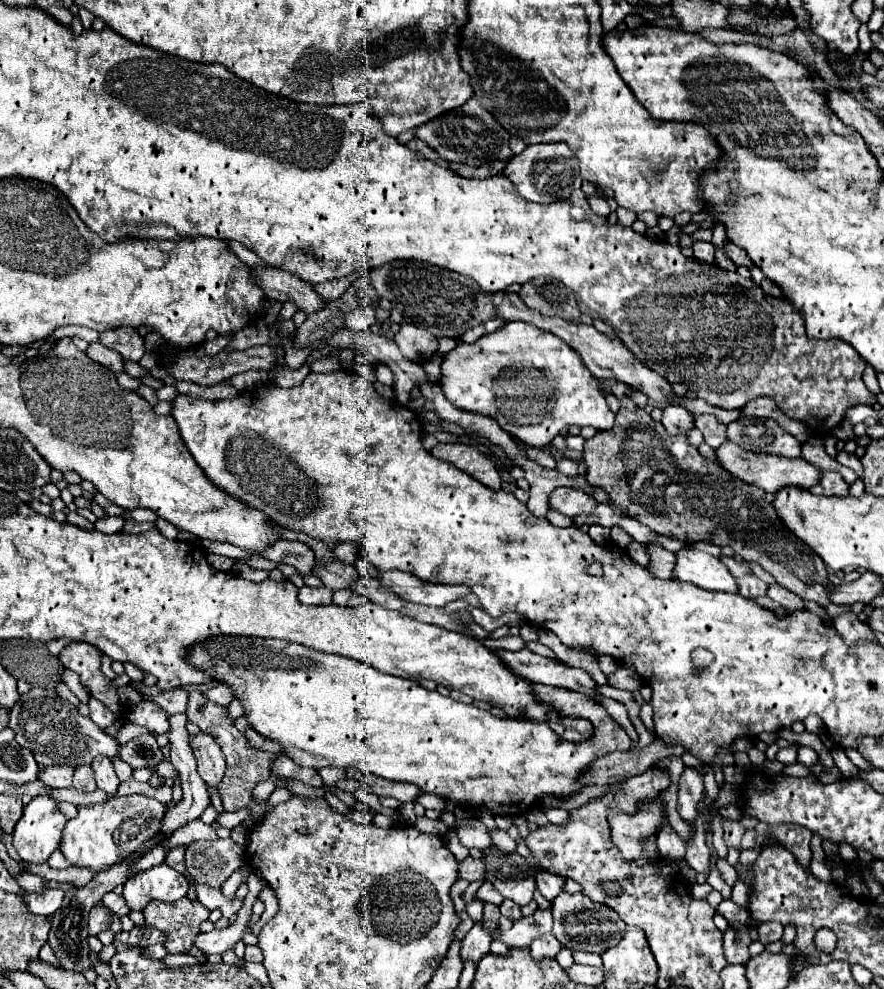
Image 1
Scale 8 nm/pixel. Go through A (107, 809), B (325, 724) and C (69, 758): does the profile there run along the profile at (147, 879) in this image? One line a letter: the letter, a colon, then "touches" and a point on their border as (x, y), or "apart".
A: apart
B: apart
C: apart

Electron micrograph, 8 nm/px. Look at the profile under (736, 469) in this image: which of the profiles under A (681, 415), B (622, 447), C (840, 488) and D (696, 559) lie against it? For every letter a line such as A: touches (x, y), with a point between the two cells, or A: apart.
A: apart
B: touches (741, 478)
C: touches (817, 481)
D: apart

